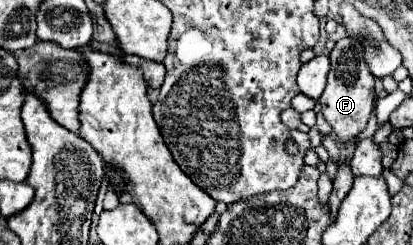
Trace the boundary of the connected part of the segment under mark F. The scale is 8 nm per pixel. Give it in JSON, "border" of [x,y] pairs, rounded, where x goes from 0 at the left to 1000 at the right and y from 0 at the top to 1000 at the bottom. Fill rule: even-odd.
{"border":[[[833,151],[799,208],[794,347],[770,412],[780,429],[780,469],[799,502],[814,559],[828,584],[862,584],[862,559],[886,527],[906,445],[906,306],[886,282],[886,257],[877,249],[877,184],[862,159]]]}

